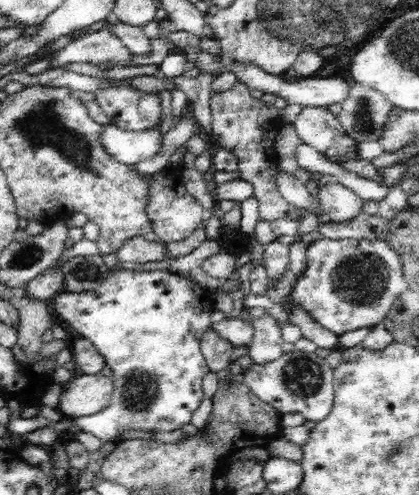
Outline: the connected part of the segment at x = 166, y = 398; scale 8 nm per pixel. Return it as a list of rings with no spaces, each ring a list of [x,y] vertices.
[[[112,270],[108,278],[96,290],[87,293],[59,292],[52,297],[55,315],[71,330],[76,330],[89,340],[112,370],[114,392],[109,404],[90,417],[77,417],[71,421],[81,431],[93,434],[101,442],[119,440],[121,432],[145,430],[145,432],[169,432],[184,424],[191,424],[193,412],[204,398],[202,380],[210,371],[201,352],[201,339],[211,328],[215,300],[192,279],[167,270]]]

